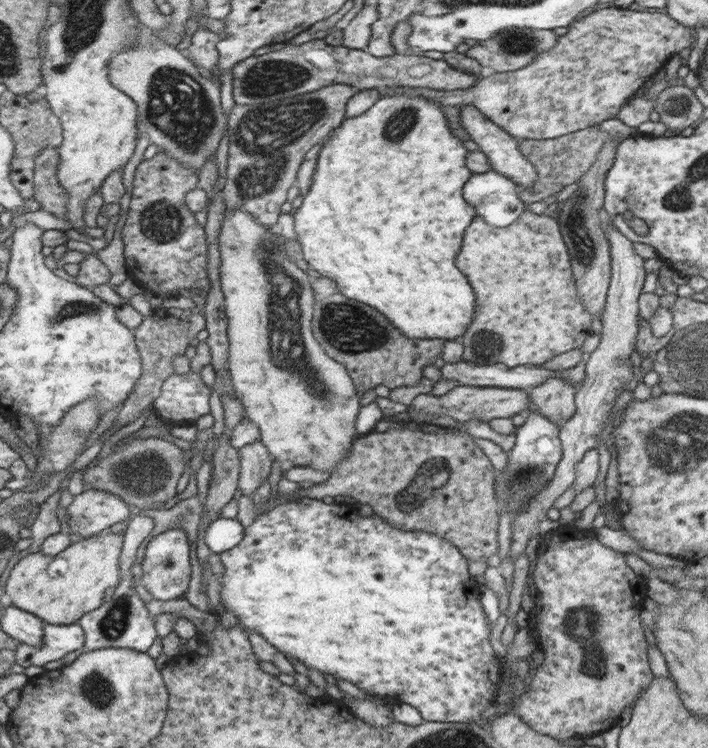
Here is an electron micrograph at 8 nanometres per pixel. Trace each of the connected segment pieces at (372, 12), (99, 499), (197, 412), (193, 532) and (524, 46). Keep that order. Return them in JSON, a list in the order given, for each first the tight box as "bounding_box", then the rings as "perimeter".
[{"bounding_box":[342,1,378,50],"perimeter":[[[375,1],[370,5],[364,5],[364,8],[356,14],[356,18],[342,30],[343,47],[366,50],[372,35],[372,24],[378,20],[377,8],[378,4]]]},{"bounding_box":[66,489,132,539],"perimeter":[[[91,489],[73,497],[66,510],[70,515],[70,530],[80,539],[106,532],[114,524],[126,522],[132,508],[118,495]]]},{"bounding_box":[154,371,210,420],"perimeter":[[[190,371],[185,374],[174,373],[161,386],[160,396],[154,399],[154,412],[165,420],[196,420],[210,412],[208,388],[202,384],[200,374]]]},{"bounding_box":[138,494,203,568],"perimeter":[[[197,494],[179,501],[170,509],[158,506],[153,508],[148,507],[143,508],[138,515],[150,516],[154,521],[154,528],[146,537],[147,539],[152,538],[152,536],[155,537],[168,529],[172,529],[172,527],[176,527],[176,529],[182,528],[186,532],[190,550],[192,550],[192,562],[198,562],[198,566],[203,568],[199,563],[196,550],[198,547],[197,529],[201,522],[202,513],[203,508],[199,494]]]},{"bounding_box":[466,29,558,72],"perimeter":[[[509,29],[494,34],[488,40],[480,40],[477,45],[470,46],[466,54],[490,71],[508,72],[524,68],[530,62],[536,61],[536,57],[552,48],[556,41],[558,35],[552,30]]]}]

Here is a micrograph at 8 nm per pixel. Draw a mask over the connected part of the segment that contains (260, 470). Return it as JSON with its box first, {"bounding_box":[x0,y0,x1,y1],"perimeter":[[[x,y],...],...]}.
{"bounding_box":[237,440,273,496],"perimeter":[[[261,440],[244,445],[239,449],[239,456],[241,467],[237,490],[244,496],[250,496],[268,478],[273,460]]]}

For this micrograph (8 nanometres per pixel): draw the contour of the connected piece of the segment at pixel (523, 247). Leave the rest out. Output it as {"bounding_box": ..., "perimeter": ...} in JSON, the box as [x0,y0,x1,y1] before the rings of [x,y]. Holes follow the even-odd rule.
{"bounding_box":[456,209,592,368],"perimeter":[[[528,209],[524,210],[512,225],[505,228],[492,227],[476,216],[472,226],[464,232],[462,248],[456,256],[456,268],[466,274],[466,278],[470,280],[470,284],[474,288],[474,294],[476,294],[474,320],[472,320],[470,328],[466,330],[466,334],[458,338],[460,343],[464,342],[464,355],[461,360],[468,364],[470,362],[472,364],[476,362],[498,364],[500,362],[508,368],[514,368],[518,364],[539,366],[552,360],[555,356],[583,348],[583,343],[592,333],[592,328],[590,328],[592,318],[590,313],[584,309],[580,296],[578,296],[578,290],[576,290],[576,284],[572,278],[570,256],[562,242],[560,229],[561,227],[553,219],[553,215],[535,215]],[[562,314],[568,314],[568,320],[562,320]]]}

